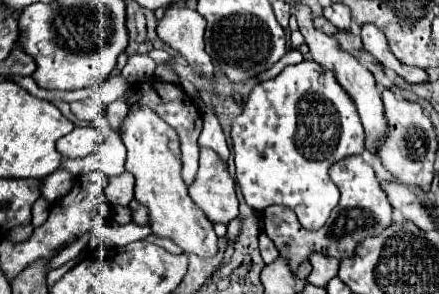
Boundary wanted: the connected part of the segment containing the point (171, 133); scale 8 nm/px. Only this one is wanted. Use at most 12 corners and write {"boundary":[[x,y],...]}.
{"boundary":[[147,106],[119,128],[155,236],[213,258],[219,238],[181,178],[177,132]]}

